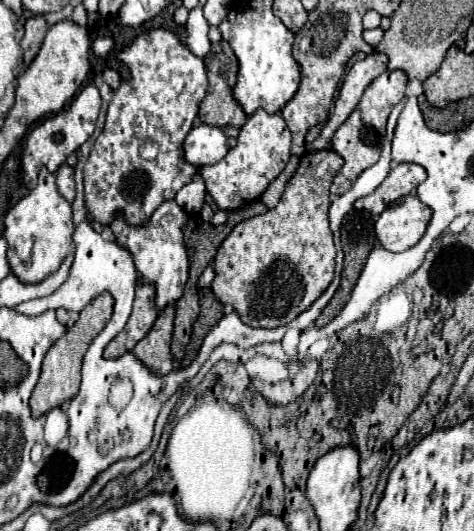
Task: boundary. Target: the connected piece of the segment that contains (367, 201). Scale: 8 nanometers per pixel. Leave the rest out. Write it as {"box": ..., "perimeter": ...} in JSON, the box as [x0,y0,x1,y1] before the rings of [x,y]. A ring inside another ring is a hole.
{"box":[354,163,426,215],"perimeter":[[[398,163],[390,169],[388,177],[382,181],[382,185],[374,193],[358,199],[354,205],[356,209],[366,209],[378,215],[386,205],[394,203],[404,195],[410,195],[424,179],[426,179],[424,167],[416,163]]]}

